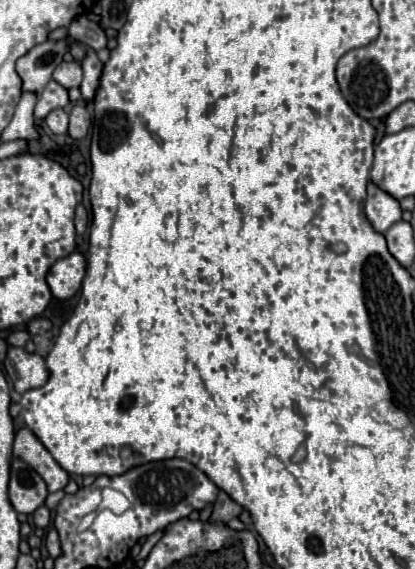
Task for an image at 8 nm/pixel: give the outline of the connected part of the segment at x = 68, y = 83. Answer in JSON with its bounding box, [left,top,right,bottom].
[53,61,83,89]

